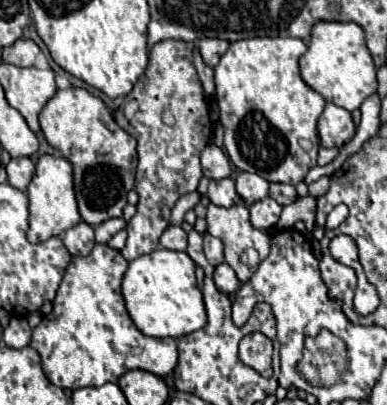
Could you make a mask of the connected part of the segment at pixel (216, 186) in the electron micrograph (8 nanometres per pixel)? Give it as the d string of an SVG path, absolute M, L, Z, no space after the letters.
M233 178L211 180L207 196L209 196L209 200L211 200L215 206L223 206L223 208L229 208L229 206L241 202L239 194L235 192L235 182L233 182Z

